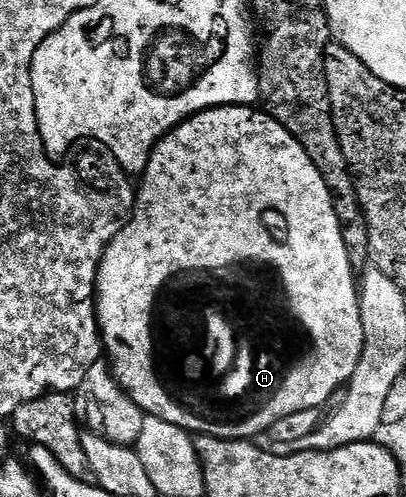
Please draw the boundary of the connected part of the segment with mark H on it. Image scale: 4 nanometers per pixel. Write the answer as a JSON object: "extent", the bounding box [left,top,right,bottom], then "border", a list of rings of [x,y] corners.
{"extent":[96,104,364,440],"border":[[[227,104],[224,108],[207,108],[204,112],[197,112],[194,116],[189,116],[183,120],[177,128],[173,128],[167,136],[162,137],[154,145],[154,153],[150,155],[150,161],[146,171],[141,173],[142,188],[137,189],[132,215],[119,227],[118,233],[110,239],[106,246],[106,253],[102,255],[102,261],[98,263],[98,282],[96,285],[96,311],[98,313],[98,331],[102,337],[102,346],[105,355],[108,357],[110,369],[114,371],[114,377],[118,384],[126,391],[128,398],[140,406],[140,410],[147,416],[155,416],[164,422],[172,422],[172,426],[180,426],[185,432],[195,435],[214,436],[224,440],[244,440],[247,438],[258,438],[261,434],[269,433],[273,424],[280,422],[280,418],[288,418],[288,414],[296,414],[296,410],[321,409],[322,404],[326,404],[334,396],[334,391],[349,384],[356,366],[360,362],[360,354],[364,350],[364,326],[360,318],[360,295],[359,285],[356,283],[356,273],[349,264],[348,250],[345,249],[344,235],[341,233],[340,222],[336,218],[334,203],[330,197],[328,186],[324,178],[320,178],[320,170],[308,158],[304,146],[280,126],[265,111],[254,106],[239,106]]]}

